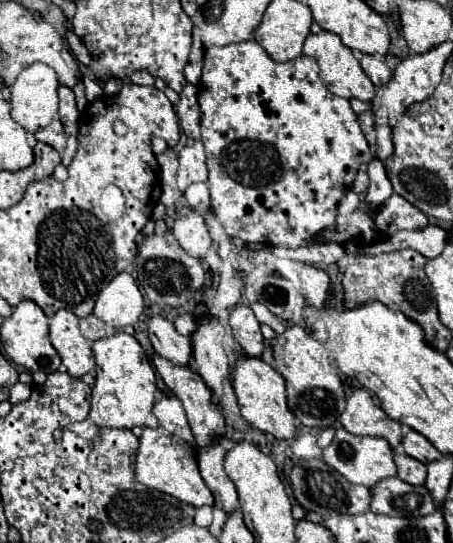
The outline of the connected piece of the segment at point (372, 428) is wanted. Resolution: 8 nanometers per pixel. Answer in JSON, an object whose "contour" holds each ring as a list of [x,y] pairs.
{"contour":[[[363,388],[355,390],[349,396],[347,408],[341,414],[341,424],[351,434],[369,434],[385,438],[393,450],[401,446],[403,436],[407,432],[403,424],[387,418],[387,414],[379,406],[375,406],[373,398]]]}

